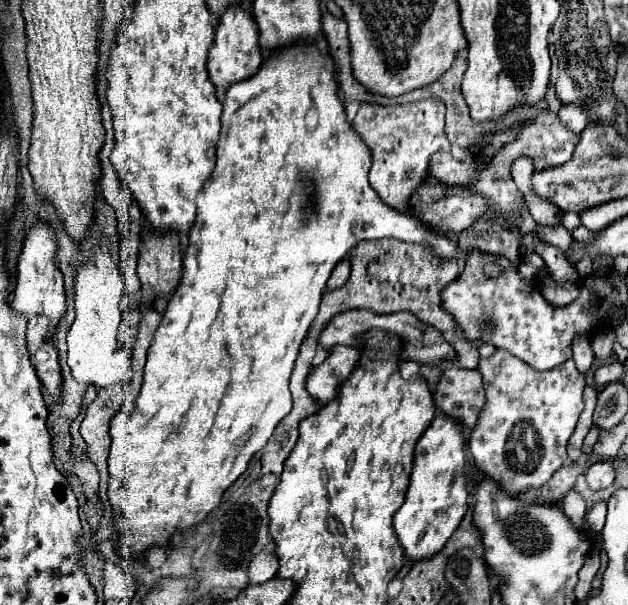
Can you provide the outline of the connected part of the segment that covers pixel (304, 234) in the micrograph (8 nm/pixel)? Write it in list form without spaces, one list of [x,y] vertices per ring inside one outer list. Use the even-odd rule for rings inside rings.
[[[295,45],[291,49],[285,49],[281,53],[273,53],[265,59],[257,75],[253,75],[247,81],[233,83],[231,89],[225,93],[223,101],[223,115],[221,115],[221,135],[217,141],[217,167],[199,191],[195,205],[197,205],[197,219],[189,233],[189,245],[183,261],[183,275],[181,283],[171,295],[163,321],[155,333],[155,339],[147,353],[147,365],[143,375],[143,387],[135,405],[135,411],[131,415],[119,413],[111,421],[111,451],[109,451],[109,501],[113,505],[115,513],[115,527],[121,533],[121,553],[125,559],[133,561],[139,555],[143,555],[149,547],[159,543],[171,543],[173,535],[177,535],[185,527],[193,527],[199,523],[211,509],[215,509],[221,501],[223,491],[247,469],[249,459],[269,441],[273,435],[273,429],[277,423],[291,411],[291,393],[289,393],[289,375],[293,371],[295,359],[299,355],[299,347],[307,335],[309,325],[317,317],[319,301],[323,287],[333,271],[333,267],[349,253],[351,247],[355,247],[359,241],[367,239],[383,239],[383,237],[395,237],[399,241],[409,243],[427,243],[433,255],[439,255],[447,261],[467,261],[471,257],[473,249],[463,249],[457,241],[447,239],[441,231],[435,231],[433,227],[425,225],[411,213],[399,213],[393,207],[387,207],[375,191],[371,191],[371,185],[367,183],[367,167],[371,167],[371,159],[367,159],[367,147],[359,143],[359,137],[355,135],[355,129],[345,121],[345,109],[341,99],[337,97],[337,79],[335,73],[325,67],[325,59],[319,57],[319,49],[313,49],[311,45]],[[317,109],[319,121],[317,127],[309,133],[305,129],[305,117],[307,111]]]

